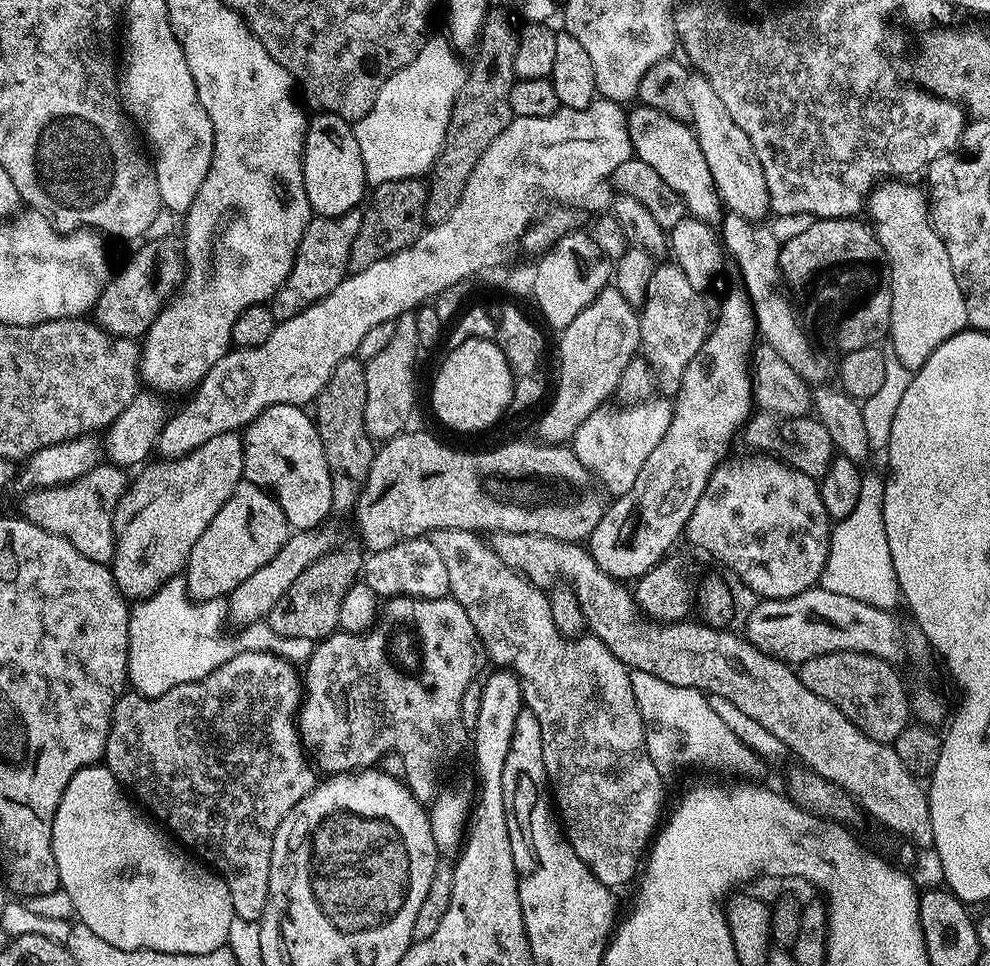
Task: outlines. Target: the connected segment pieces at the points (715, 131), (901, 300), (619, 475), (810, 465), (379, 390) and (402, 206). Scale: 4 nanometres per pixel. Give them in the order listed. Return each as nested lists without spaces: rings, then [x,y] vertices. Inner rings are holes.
[[[693,71],[683,81],[682,87],[686,102],[690,102],[690,127],[696,133],[698,146],[702,146],[702,154],[706,154],[706,166],[710,166],[721,205],[733,215],[753,222],[763,221],[770,212],[770,194],[766,190],[762,162],[758,162],[758,154],[754,154],[754,146],[750,146],[746,130],[742,130],[742,126],[738,126],[738,122],[730,118],[730,110],[726,110],[726,105],[718,99],[714,86],[701,72]]]
[[[881,182],[868,195],[867,215],[872,215],[871,223],[881,248],[883,259],[892,267],[890,289],[893,294],[892,331],[890,333],[891,355],[902,362],[902,366],[913,370],[920,368],[956,333],[965,331],[968,324],[966,302],[962,298],[962,290],[954,278],[954,266],[950,266],[950,254],[946,254],[946,246],[932,225],[930,201],[923,187],[915,188],[912,182]]]
[[[653,398],[635,406],[616,406],[616,409],[602,406],[578,426],[570,441],[572,452],[609,497],[626,494],[634,486],[638,470],[642,470],[646,458],[650,458],[654,446],[662,442],[662,434],[670,426],[672,406],[673,401],[668,398]]]
[[[757,411],[749,416],[742,429],[742,440],[743,436],[745,442],[753,448],[753,453],[780,460],[817,482],[826,474],[826,470],[830,470],[834,459],[834,447],[829,431],[822,421],[811,415],[775,416],[769,412]]]
[[[404,312],[395,320],[394,338],[390,340],[386,350],[378,354],[366,364],[366,406],[364,407],[364,425],[373,441],[383,442],[405,431],[408,419],[412,416],[412,403],[416,400],[416,359],[422,355],[418,342],[418,326],[412,312]]]
[[[420,178],[391,180],[375,185],[367,197],[362,227],[359,228],[358,238],[354,238],[354,246],[350,250],[349,269],[352,272],[361,272],[374,266],[374,262],[382,262],[382,258],[390,258],[410,247],[425,230],[427,201],[428,185]]]

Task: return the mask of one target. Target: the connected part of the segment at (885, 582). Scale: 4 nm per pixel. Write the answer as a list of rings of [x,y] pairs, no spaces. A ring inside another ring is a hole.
[[[865,471],[862,475],[862,491],[858,503],[846,518],[831,525],[828,538],[828,557],[820,575],[820,584],[834,594],[856,596],[895,596],[901,599],[898,578],[894,574],[894,558],[890,558],[890,542],[886,542],[884,521],[885,477]]]

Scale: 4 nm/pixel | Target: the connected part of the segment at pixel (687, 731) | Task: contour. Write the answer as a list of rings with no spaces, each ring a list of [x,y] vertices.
[[[632,672],[632,689],[638,702],[638,710],[644,719],[646,730],[646,746],[650,750],[650,758],[661,773],[668,774],[675,764],[709,764],[712,768],[721,768],[724,772],[733,772],[736,778],[760,778],[766,768],[765,761],[750,746],[738,742],[738,737],[724,723],[714,710],[710,710],[708,696],[697,688],[670,686],[670,682],[662,682],[662,678],[654,678],[654,674]]]

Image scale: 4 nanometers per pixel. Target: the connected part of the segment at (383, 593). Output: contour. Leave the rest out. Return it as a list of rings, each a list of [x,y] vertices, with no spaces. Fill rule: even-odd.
[[[417,538],[403,540],[390,550],[368,552],[362,564],[362,581],[380,598],[393,596],[421,596],[427,600],[437,600],[448,596],[450,578],[438,550],[434,550],[431,539]]]

